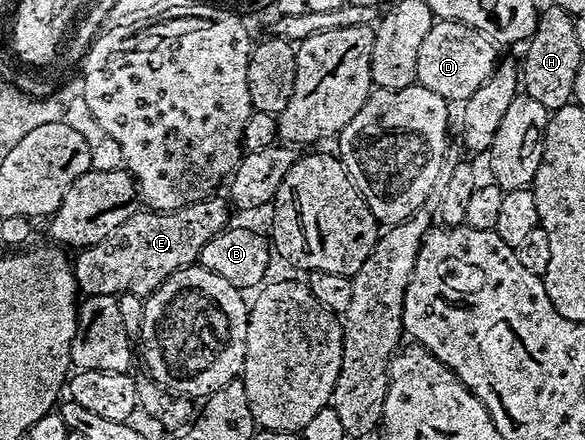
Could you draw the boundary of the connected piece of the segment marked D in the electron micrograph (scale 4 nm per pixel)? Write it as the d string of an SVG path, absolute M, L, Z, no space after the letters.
M437 20L427 30L427 38L419 45L417 80L424 88L430 88L446 101L464 102L475 90L490 78L499 63L498 45L485 38L469 40L471 30L460 20Z

